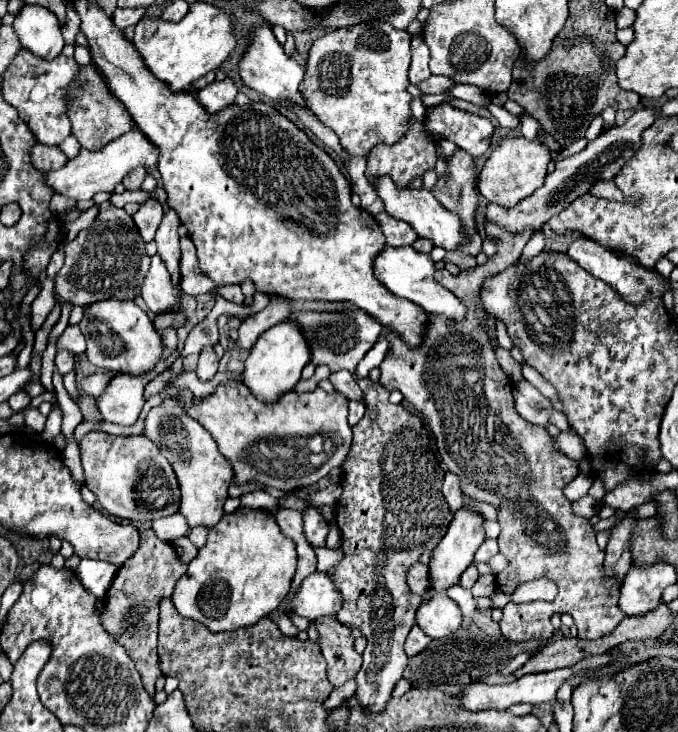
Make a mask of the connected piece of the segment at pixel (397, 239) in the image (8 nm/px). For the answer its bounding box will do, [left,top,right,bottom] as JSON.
[376,212,418,246]

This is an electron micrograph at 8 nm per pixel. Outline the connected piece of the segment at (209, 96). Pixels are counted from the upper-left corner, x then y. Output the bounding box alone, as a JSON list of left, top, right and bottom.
[196,78,238,112]

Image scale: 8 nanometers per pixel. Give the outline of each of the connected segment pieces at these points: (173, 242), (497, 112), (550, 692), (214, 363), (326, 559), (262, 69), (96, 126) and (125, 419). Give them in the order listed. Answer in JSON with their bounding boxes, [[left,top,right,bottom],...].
[[156,208,180,286],[488,104,520,130],[458,654,612,712],[196,348,218,382],[314,546,342,572],[240,26,310,110],[66,64,136,150],[98,370,158,426]]

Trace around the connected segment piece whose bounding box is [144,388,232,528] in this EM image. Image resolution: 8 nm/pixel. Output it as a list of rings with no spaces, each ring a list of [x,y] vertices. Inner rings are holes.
[[[188,388],[178,390],[174,396],[166,396],[162,404],[154,406],[144,420],[144,436],[152,440],[164,458],[172,464],[182,492],[180,514],[186,516],[190,526],[214,526],[224,516],[222,506],[228,498],[228,484],[232,482],[232,466],[218,452],[216,442],[198,420],[188,414],[188,408],[194,402],[194,394]]]

